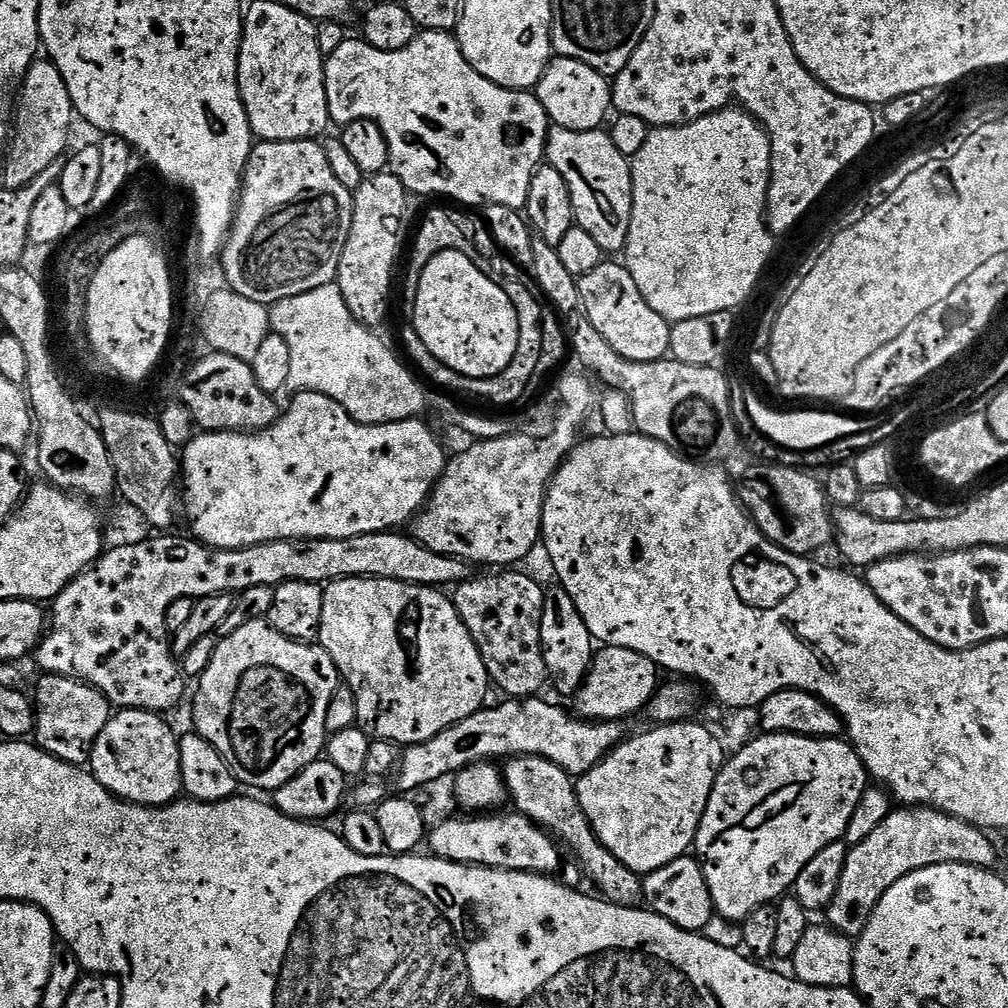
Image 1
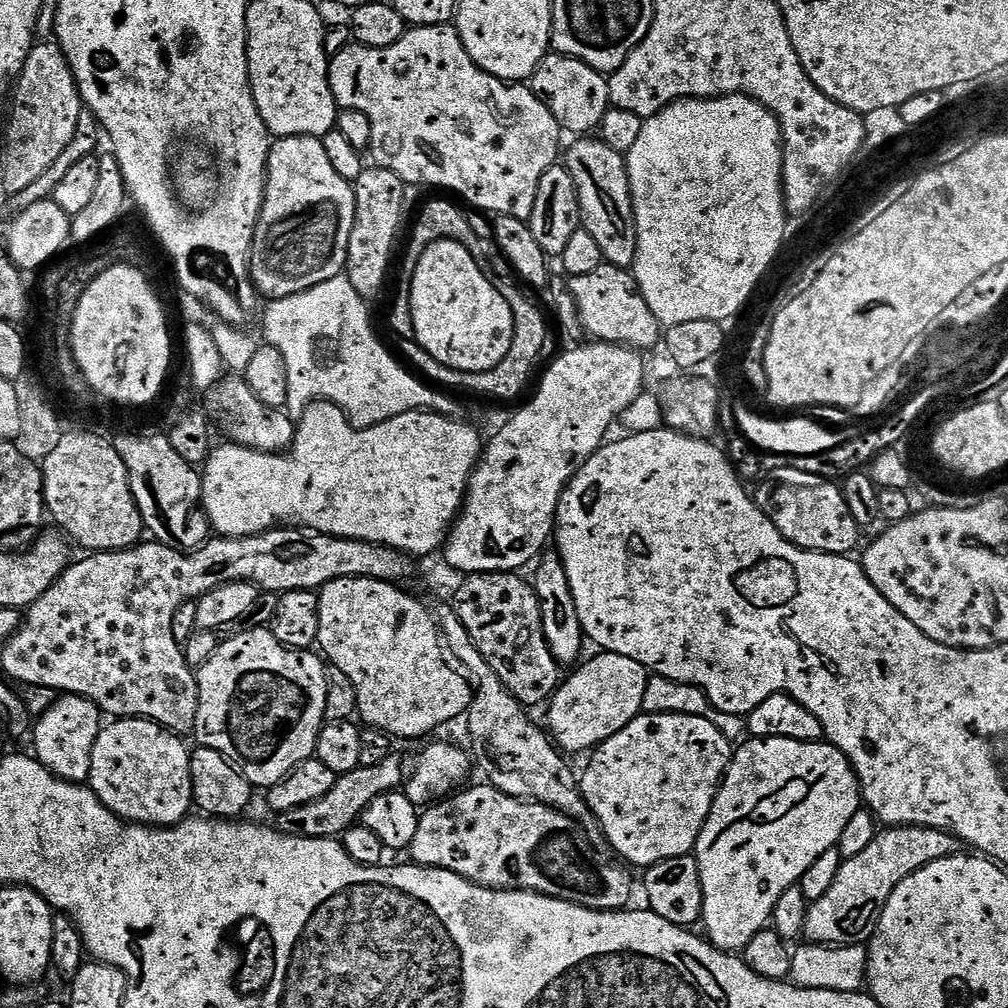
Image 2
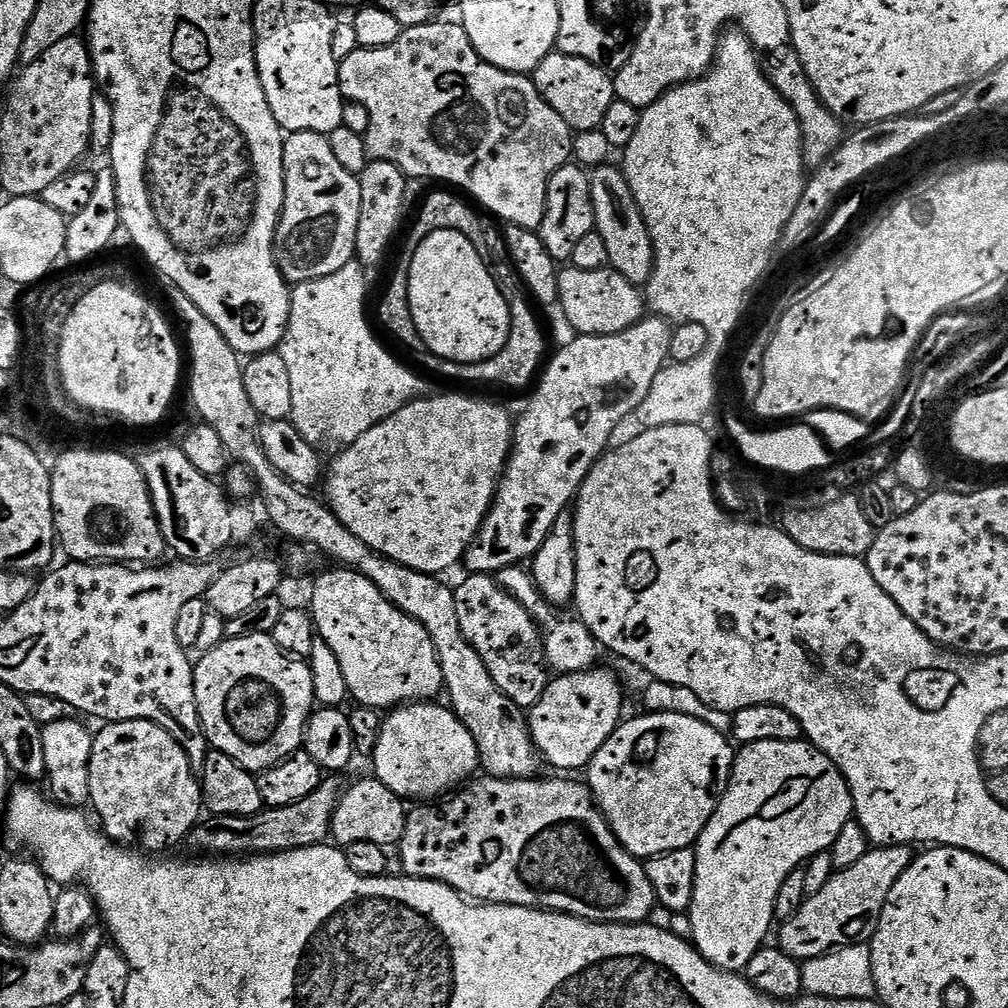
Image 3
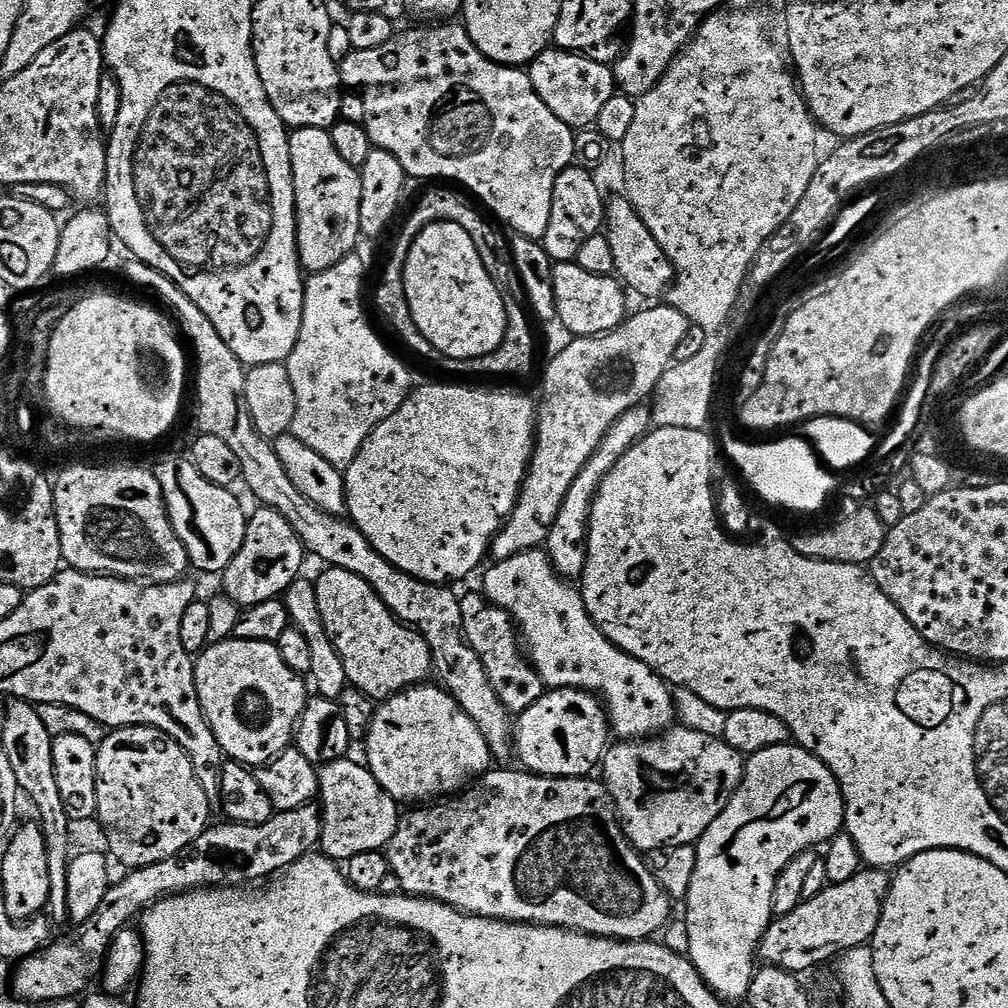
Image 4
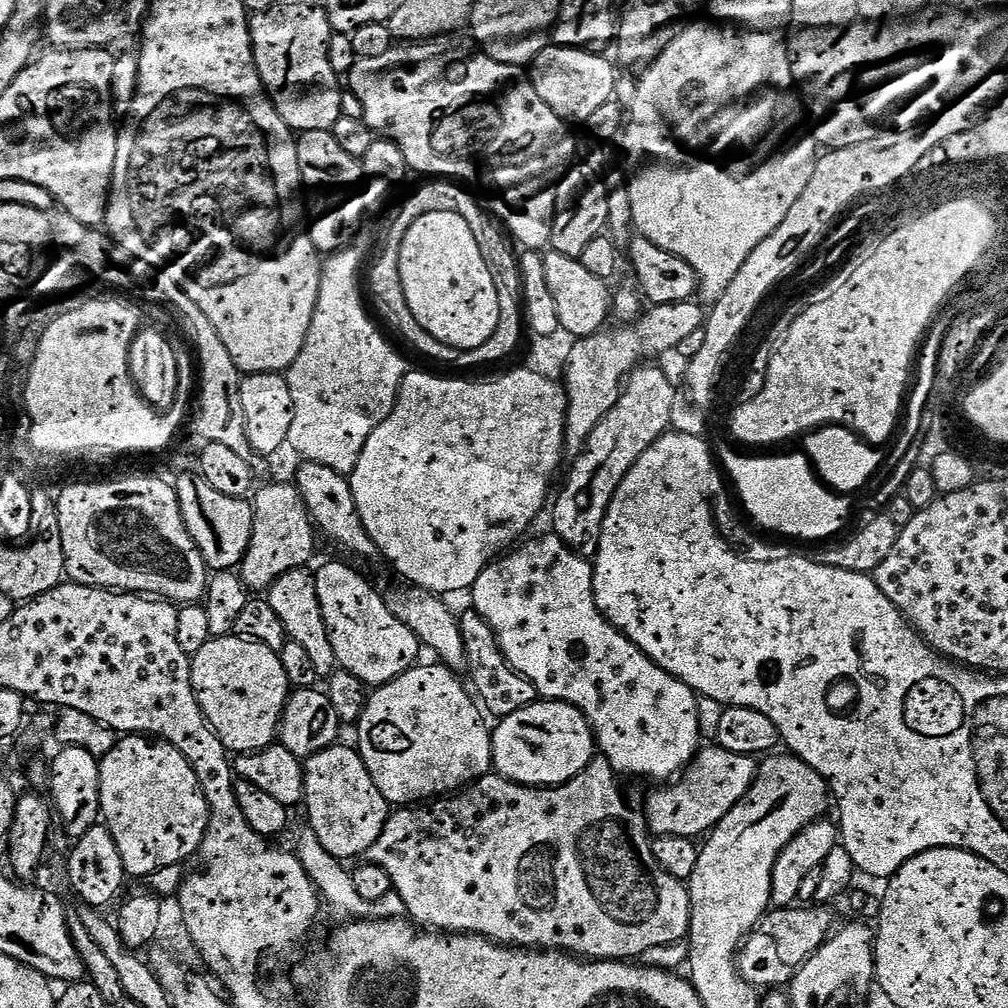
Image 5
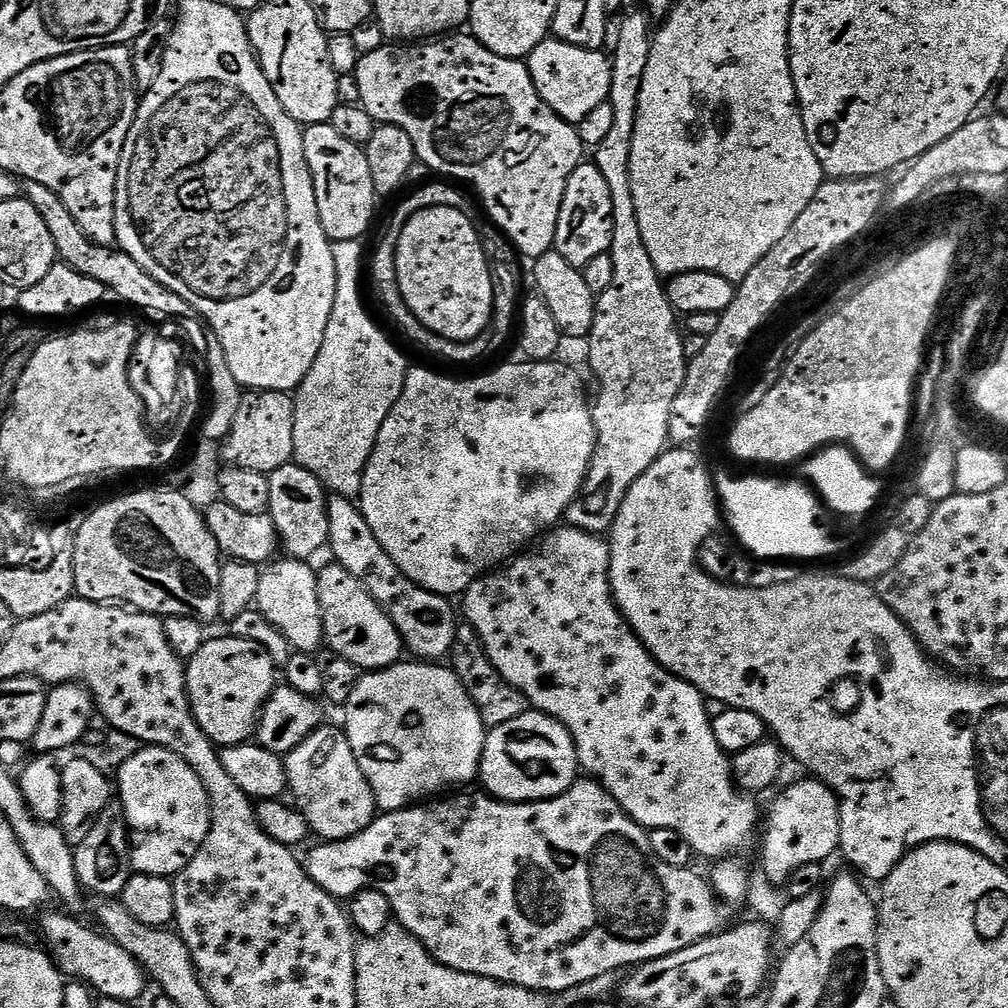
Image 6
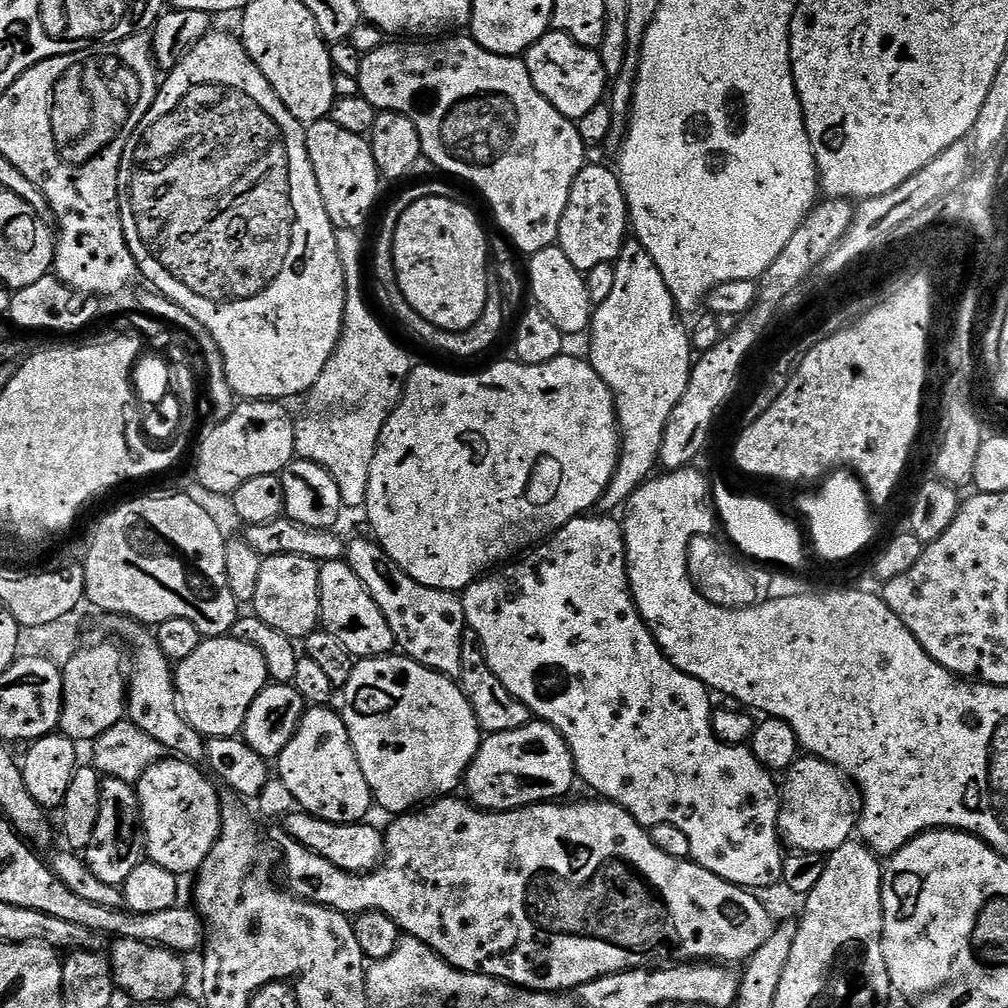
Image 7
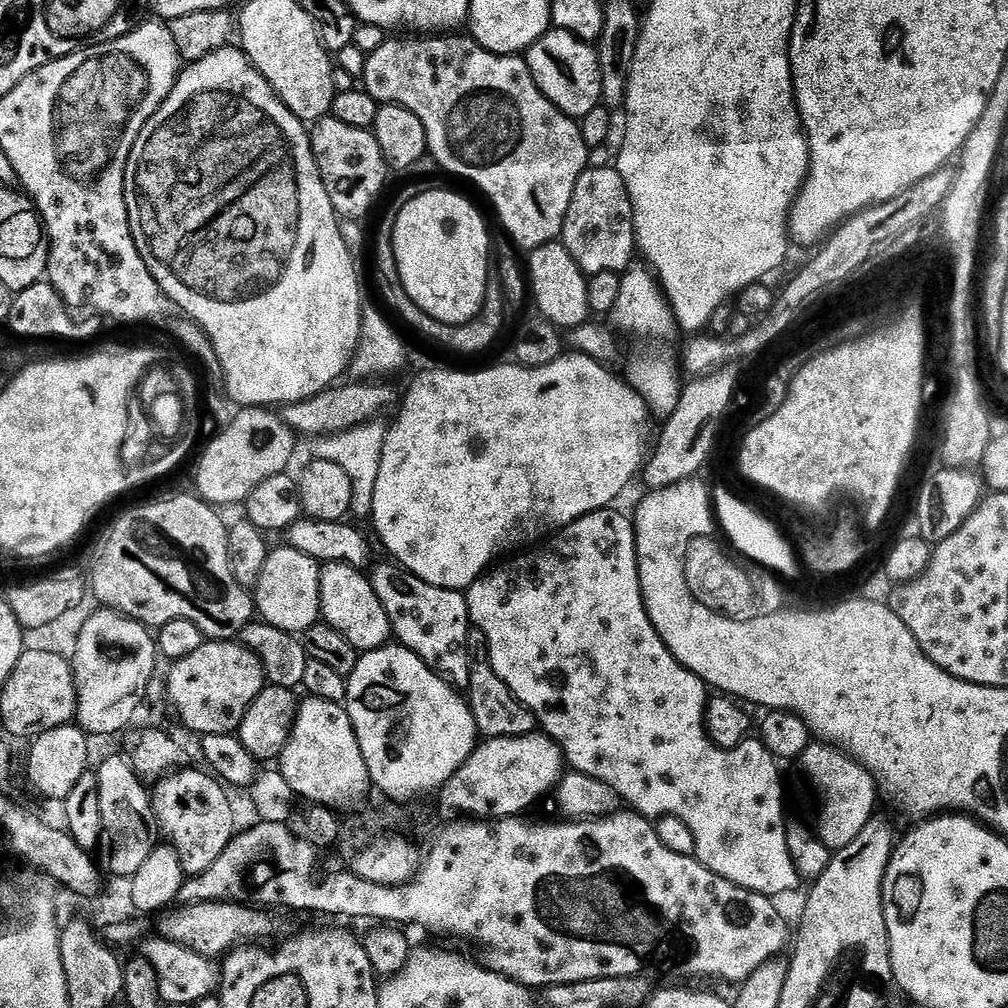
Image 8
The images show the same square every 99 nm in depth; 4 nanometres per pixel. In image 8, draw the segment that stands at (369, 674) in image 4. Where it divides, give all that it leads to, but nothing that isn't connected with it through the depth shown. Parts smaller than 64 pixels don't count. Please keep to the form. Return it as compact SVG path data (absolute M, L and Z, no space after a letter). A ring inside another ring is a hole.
M325 564L320 570L320 614L323 623L328 624L350 646L354 646L357 653L372 652L389 643L392 636L392 623L382 606L378 602L378 594L374 594L371 579L361 569L351 568L345 564Z

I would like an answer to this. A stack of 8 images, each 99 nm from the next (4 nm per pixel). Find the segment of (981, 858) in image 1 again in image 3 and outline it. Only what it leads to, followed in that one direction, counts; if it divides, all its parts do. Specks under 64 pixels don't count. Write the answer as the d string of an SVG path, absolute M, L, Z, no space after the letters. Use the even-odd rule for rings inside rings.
M902 844L889 848L876 846L868 851L866 858L854 862L854 866L833 871L826 886L822 886L818 894L808 896L794 918L779 925L778 947L793 960L803 962L818 958L823 952L871 941L876 923L890 898L890 890L894 890L894 882L902 878L913 859L911 847Z

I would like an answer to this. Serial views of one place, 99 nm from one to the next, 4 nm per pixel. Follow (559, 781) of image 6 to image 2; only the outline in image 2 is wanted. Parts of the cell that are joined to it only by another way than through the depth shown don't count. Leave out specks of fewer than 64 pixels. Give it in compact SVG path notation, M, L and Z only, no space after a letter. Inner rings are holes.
M603 650L595 654L597 656L593 660L585 659L575 669L577 672L557 687L546 704L547 731L556 747L565 753L587 753L599 748L602 742L618 734L618 730L625 728L642 712L643 695L650 677L648 669L634 658L626 658L622 654Z

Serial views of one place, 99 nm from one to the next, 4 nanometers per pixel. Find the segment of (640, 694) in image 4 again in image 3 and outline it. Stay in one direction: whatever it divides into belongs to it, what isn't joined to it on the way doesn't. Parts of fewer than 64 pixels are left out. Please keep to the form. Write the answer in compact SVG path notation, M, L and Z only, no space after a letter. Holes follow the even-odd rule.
M513 566L511 568L503 568L498 573L500 585L508 591L512 596L518 598L518 602L522 602L522 606L526 606L526 610L536 619L536 623L540 625L540 630L544 638L544 655L547 663L551 665L557 673L567 674L570 672L586 672L593 667L592 664L602 655L602 649L597 640L592 637L590 630L585 626L579 618L572 616L559 616L557 609L548 603L548 600L540 593L540 587L536 585L536 581L532 579L532 573L527 567Z

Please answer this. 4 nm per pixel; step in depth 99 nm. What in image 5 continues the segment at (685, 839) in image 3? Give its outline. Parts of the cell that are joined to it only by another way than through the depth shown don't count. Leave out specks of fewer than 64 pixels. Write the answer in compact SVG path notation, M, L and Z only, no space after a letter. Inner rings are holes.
M719 746L711 747L701 747L688 765L686 774L675 782L653 787L656 789L644 804L643 819L649 833L656 836L703 837L748 793L756 777L757 761L751 756L734 754Z

